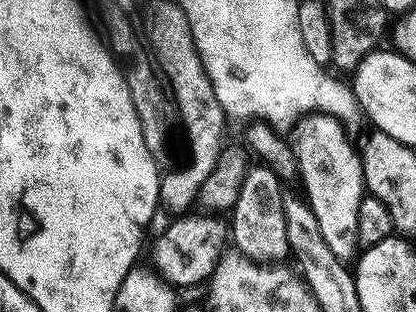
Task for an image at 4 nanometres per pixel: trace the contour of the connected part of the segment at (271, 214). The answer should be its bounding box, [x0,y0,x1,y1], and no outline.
[231,164,290,264]

